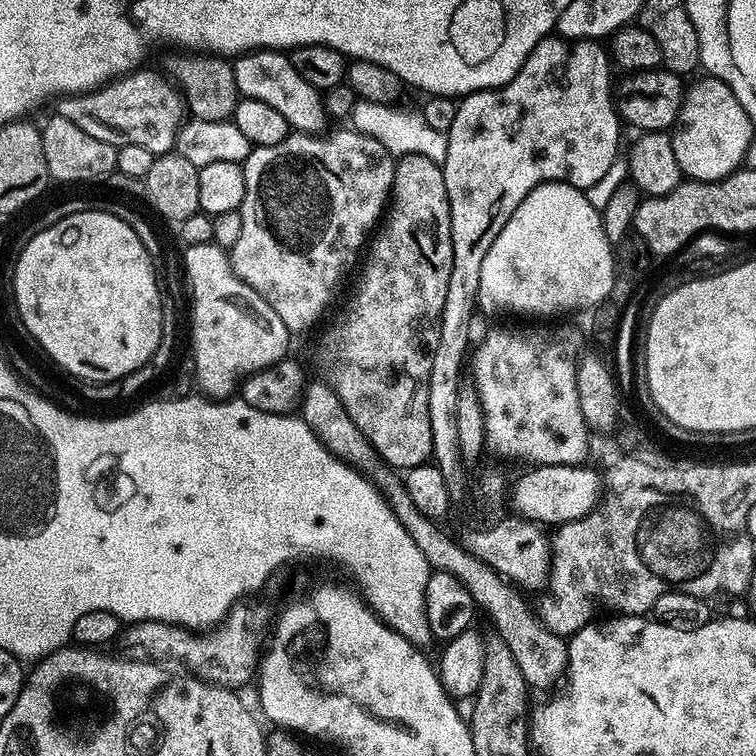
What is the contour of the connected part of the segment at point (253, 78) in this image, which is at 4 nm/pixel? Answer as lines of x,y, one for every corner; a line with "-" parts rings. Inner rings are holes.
261,50
245,52
235,57
232,64
234,82
243,98
258,98
266,106
274,106
282,118
286,118
289,129
309,134
320,134
330,123
327,110
324,109
324,98
319,88
310,86
298,70
294,70
291,59
280,50

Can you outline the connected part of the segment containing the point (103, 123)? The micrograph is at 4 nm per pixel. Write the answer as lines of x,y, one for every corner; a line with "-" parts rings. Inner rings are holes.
137,70
130,72
95,92
86,92
78,96
70,96
59,101
58,114
62,118
70,118
74,126
79,126
86,134
98,138
101,142
112,144
115,148
122,146
142,146
153,154
163,154
175,149
176,135
180,133
181,124
186,120
186,105
181,89
172,84
164,76
156,72

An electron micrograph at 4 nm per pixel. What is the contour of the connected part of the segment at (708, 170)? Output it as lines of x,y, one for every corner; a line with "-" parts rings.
701,75
701,80
696,80
687,85
684,101
670,135
674,146
674,158
678,158
681,173
690,180
721,180
732,172
737,171
744,164
744,155
754,138
754,121
746,114
742,102
734,98
734,90
726,86
716,76

